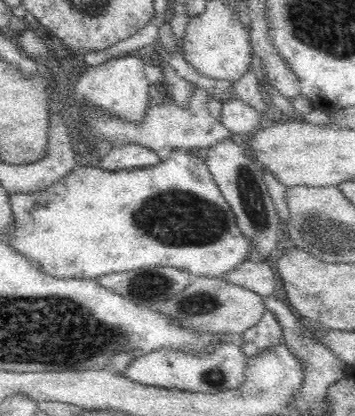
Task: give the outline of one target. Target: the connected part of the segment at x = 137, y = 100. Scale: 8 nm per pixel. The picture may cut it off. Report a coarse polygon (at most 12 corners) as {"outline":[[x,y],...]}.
{"outline":[[126,55],[87,68],[84,102],[142,121],[153,90],[147,60]]}

